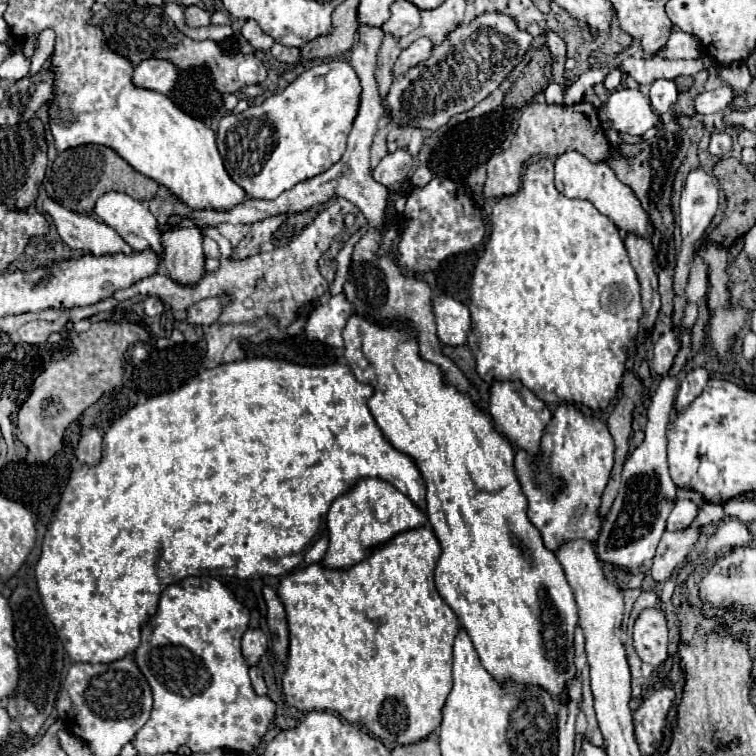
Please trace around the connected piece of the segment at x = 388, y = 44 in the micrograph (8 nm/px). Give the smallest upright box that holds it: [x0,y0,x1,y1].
[377,34,399,98]

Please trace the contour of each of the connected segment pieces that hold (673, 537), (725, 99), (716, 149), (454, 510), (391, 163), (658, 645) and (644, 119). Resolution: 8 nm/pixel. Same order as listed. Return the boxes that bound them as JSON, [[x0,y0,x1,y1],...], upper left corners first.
[[651,528,701,582],[695,86,733,114],[709,132,733,156],[343,314,577,696],[373,148,413,186],[633,608,667,666],[599,88,658,136]]

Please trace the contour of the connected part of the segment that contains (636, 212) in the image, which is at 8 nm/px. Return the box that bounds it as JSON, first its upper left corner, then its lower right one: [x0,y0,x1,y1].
[555,150,651,236]

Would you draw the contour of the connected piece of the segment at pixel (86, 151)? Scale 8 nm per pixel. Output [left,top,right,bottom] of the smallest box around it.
[51,144,159,214]

